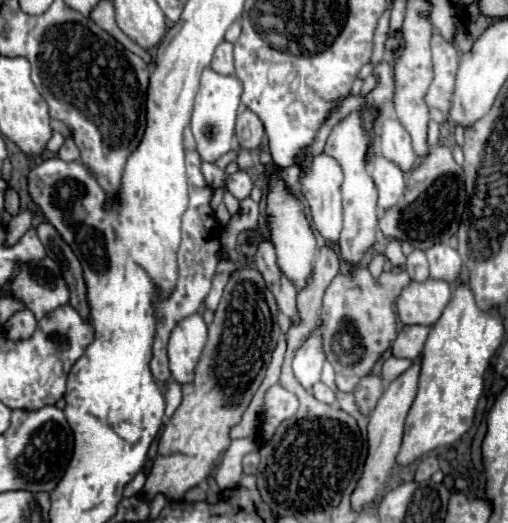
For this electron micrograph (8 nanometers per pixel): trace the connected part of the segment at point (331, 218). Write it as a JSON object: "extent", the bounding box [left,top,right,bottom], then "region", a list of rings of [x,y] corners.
{"extent":[303,154,343,246],"region":[[[319,154],[313,158],[311,168],[303,176],[303,196],[309,204],[315,230],[335,246],[341,234],[341,186],[343,172],[339,164]]]}

